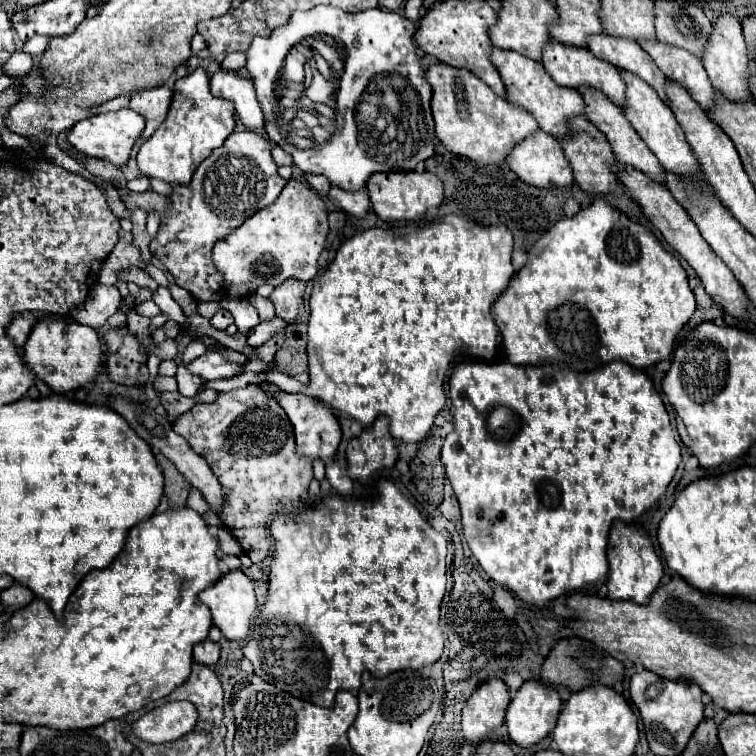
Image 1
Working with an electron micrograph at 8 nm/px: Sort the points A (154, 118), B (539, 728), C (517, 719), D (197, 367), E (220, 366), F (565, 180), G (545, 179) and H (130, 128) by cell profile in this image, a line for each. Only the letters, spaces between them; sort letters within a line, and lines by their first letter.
A
B C
D E
F G
H

